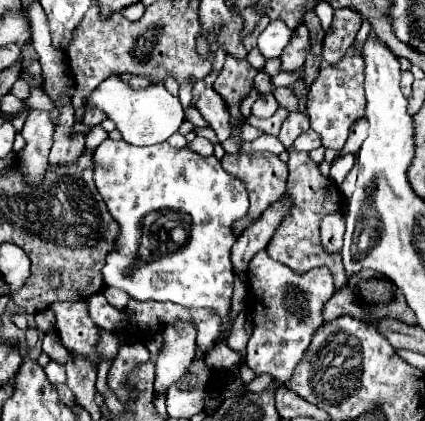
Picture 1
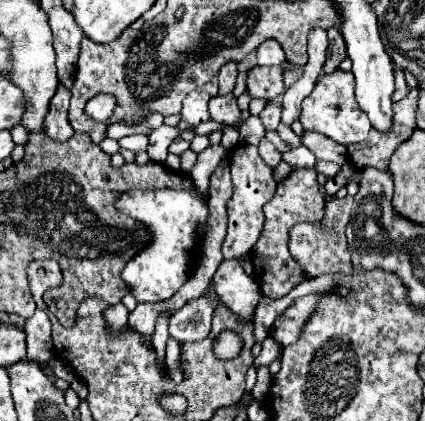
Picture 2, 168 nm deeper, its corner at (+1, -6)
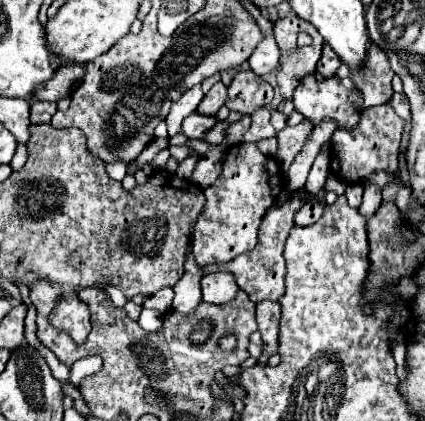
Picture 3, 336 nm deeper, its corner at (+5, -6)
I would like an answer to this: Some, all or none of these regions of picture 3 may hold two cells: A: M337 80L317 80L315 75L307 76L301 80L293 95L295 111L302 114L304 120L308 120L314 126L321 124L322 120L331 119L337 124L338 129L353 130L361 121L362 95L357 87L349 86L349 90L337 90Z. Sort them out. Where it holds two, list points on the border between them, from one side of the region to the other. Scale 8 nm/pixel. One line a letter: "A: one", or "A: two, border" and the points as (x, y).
A: one

